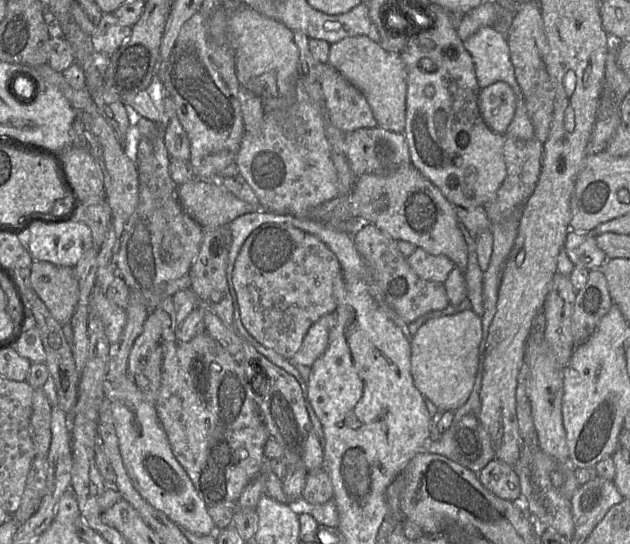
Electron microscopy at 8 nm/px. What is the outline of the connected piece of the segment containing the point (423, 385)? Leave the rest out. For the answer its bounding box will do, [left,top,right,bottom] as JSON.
[410,309,482,411]

